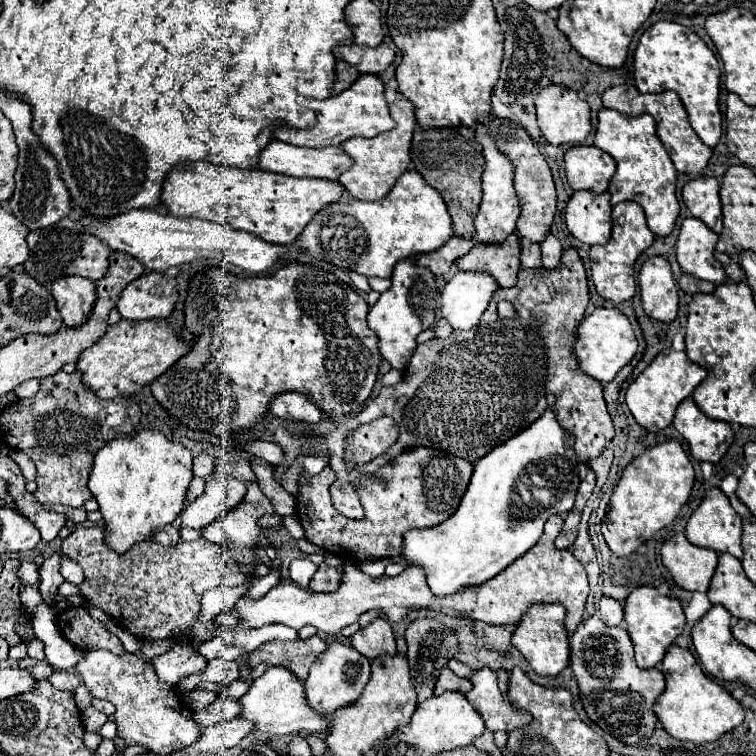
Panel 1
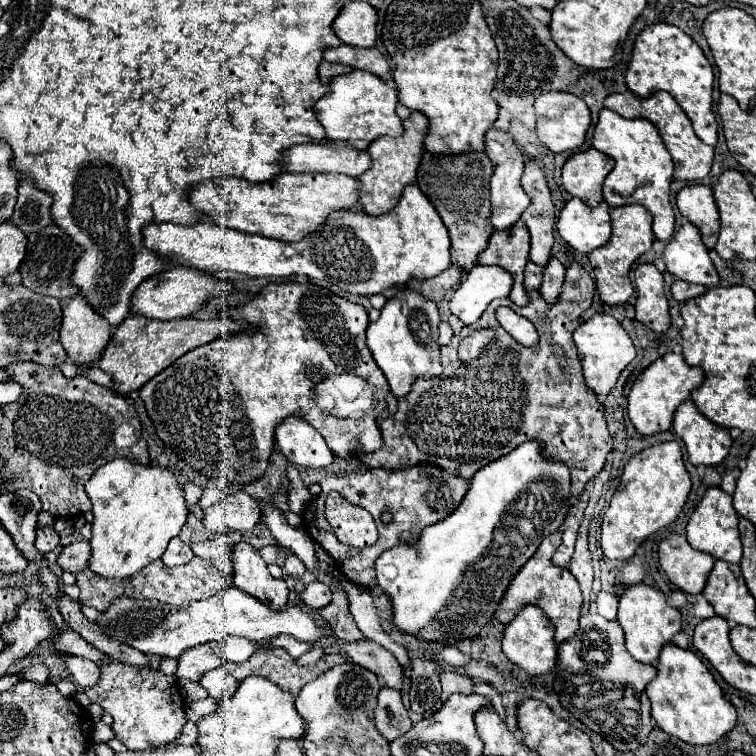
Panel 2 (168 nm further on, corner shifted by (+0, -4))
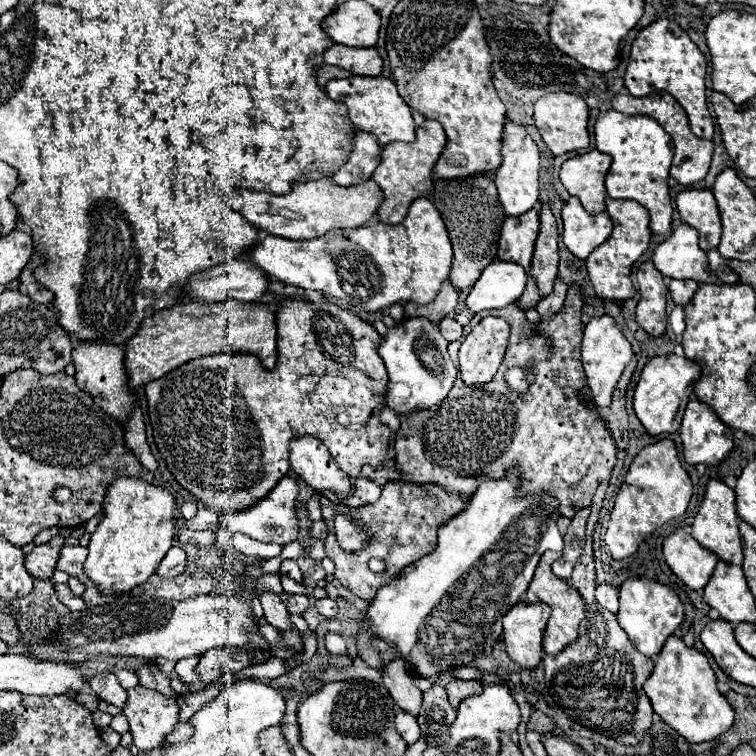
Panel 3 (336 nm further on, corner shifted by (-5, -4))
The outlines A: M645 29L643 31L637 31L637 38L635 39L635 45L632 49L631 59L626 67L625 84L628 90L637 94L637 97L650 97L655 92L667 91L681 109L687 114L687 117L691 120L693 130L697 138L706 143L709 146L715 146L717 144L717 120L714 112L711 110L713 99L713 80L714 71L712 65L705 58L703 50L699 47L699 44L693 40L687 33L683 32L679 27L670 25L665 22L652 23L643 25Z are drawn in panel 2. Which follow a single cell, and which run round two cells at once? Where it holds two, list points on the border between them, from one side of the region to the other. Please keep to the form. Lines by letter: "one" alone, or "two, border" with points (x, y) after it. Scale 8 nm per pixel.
A: one

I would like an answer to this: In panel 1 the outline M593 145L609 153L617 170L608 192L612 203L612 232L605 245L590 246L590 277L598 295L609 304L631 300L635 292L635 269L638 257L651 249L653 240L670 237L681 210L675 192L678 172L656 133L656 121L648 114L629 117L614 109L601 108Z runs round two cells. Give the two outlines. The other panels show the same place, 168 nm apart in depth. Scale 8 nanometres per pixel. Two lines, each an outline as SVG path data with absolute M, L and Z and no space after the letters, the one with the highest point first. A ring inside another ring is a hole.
M601 108L593 145L609 153L617 165L617 170L608 192L612 206L625 201L637 202L643 207L647 225L656 237L670 237L675 229L677 217L681 210L675 192L678 172L669 158L663 142L656 133L656 121L648 114L629 117L621 115L614 109Z
M625 201L612 206L612 232L609 241L605 245L590 246L589 250L590 277L598 295L614 306L631 300L636 294L633 265L642 253L651 250L648 247L657 239L658 237L649 229L645 211L639 203Z

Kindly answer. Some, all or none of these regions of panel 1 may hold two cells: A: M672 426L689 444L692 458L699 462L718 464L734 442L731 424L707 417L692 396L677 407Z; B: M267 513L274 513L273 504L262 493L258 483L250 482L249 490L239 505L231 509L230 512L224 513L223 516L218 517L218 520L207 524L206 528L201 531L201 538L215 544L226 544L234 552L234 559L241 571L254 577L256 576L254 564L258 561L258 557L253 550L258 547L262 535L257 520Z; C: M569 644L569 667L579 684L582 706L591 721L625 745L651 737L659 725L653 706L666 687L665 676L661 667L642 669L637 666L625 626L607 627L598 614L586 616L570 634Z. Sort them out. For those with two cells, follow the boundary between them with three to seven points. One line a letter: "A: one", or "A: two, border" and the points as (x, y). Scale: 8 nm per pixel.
A: one
B: one
C: one

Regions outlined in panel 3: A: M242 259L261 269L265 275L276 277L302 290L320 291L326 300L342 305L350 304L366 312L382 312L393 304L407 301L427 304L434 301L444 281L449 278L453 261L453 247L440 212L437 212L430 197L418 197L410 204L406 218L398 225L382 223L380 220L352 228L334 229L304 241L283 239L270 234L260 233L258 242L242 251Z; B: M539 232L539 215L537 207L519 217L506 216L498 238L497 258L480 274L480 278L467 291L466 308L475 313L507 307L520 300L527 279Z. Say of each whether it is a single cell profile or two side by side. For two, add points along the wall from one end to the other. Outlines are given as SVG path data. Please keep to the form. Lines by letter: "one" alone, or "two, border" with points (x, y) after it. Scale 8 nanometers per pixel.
A: one
B: two, border (496, 258), (516, 262), (527, 273)

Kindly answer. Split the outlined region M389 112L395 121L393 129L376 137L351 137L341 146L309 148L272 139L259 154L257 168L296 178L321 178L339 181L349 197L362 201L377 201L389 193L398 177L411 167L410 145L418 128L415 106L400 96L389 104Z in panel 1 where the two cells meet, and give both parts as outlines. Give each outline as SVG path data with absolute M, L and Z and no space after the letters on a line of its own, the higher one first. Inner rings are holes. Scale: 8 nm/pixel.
M400 96L389 104L389 112L396 124L393 129L376 137L351 137L340 146L353 161L348 171L341 173L338 180L349 197L362 201L382 199L395 185L398 177L411 167L410 145L415 130L419 127L415 106L409 99Z
M272 139L259 154L257 168L280 175L296 178L321 178L329 181L338 181L341 173L348 171L353 161L340 146L322 148L309 148L285 143L278 139Z

